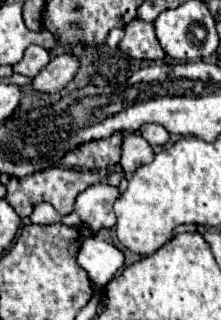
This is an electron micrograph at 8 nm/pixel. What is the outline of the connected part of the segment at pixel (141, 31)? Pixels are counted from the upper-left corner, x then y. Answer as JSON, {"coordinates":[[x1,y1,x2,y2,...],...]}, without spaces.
{"coordinates":[[136,18,124,30,126,30,126,36,120,42,120,50,124,54,128,54,130,58,162,60,166,56,156,40,152,22,144,22,144,20]]}

